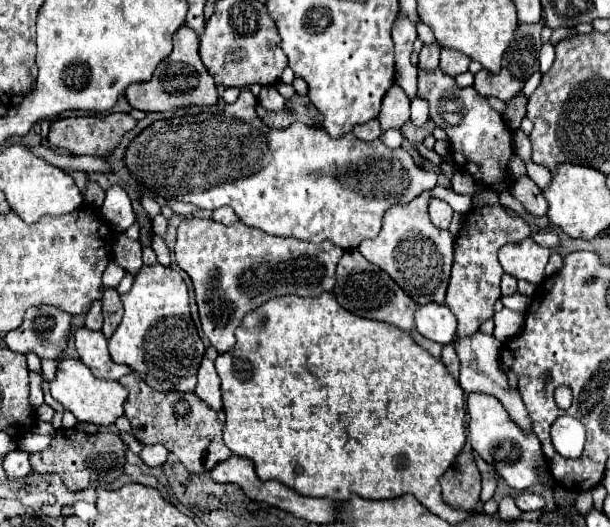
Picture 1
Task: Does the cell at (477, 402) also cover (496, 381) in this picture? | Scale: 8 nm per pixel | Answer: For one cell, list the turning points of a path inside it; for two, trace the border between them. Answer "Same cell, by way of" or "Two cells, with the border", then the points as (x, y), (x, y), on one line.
Two cells, with the border (466, 395), (469, 393), (493, 395), (493, 397), (496, 397), (501, 402), (501, 405), (505, 406), (507, 413), (525, 433), (529, 434), (532, 432)

